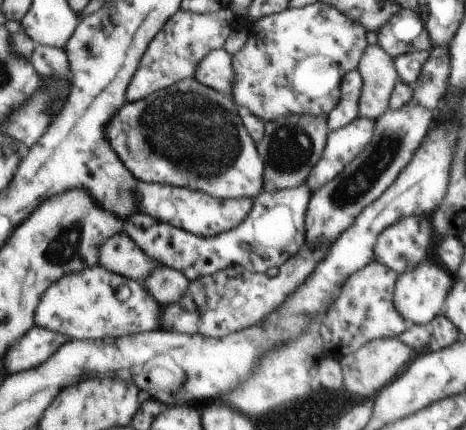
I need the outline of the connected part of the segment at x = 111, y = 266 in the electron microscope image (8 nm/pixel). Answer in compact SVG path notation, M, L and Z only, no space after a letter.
M124 232L110 236L100 247L98 265L110 272L142 282L151 274L151 267L162 266L146 256L136 243Z

